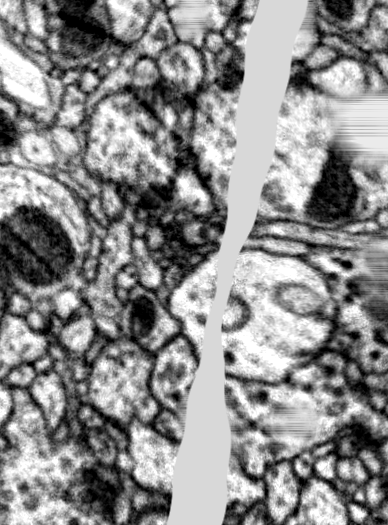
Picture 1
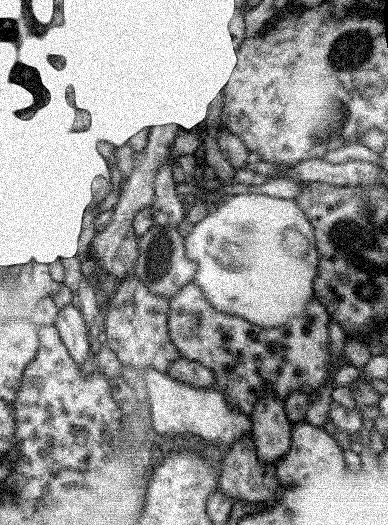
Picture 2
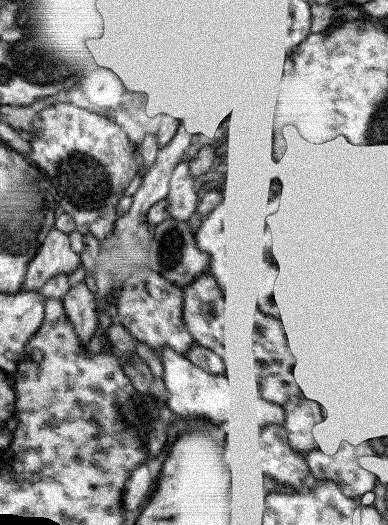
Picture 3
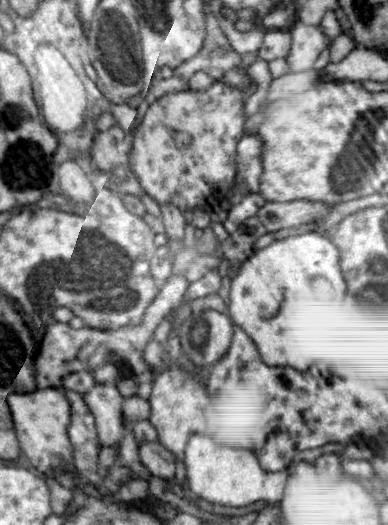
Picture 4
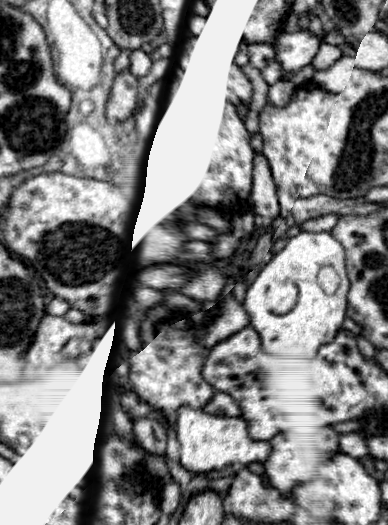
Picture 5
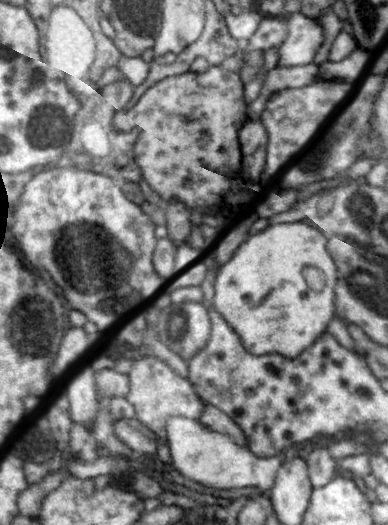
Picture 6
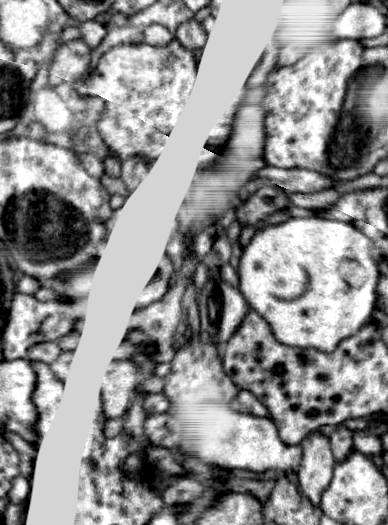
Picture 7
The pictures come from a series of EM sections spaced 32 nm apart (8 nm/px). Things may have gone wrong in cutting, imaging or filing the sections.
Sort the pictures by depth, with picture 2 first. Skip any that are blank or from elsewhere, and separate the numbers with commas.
2, 3, 1, 5, 7, 4, 6

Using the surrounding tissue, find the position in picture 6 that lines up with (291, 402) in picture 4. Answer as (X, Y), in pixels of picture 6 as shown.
(281, 390)

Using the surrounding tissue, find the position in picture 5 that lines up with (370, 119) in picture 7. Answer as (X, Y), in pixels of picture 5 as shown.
(373, 147)

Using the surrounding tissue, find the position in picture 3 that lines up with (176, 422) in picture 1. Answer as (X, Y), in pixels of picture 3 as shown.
(213, 359)

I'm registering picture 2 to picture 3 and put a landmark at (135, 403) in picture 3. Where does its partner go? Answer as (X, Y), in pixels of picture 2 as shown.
(121, 427)

